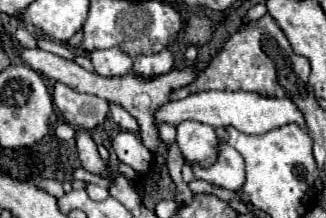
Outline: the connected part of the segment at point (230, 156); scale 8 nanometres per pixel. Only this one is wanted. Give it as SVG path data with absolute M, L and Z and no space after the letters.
M220 140L218 158L212 166L192 166L194 180L206 180L214 186L226 190L240 190L244 184L244 160L238 150L234 150L228 142Z

